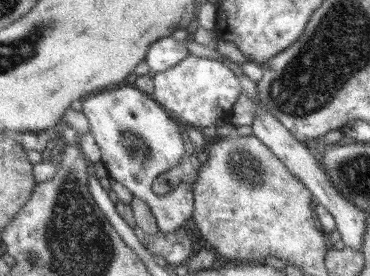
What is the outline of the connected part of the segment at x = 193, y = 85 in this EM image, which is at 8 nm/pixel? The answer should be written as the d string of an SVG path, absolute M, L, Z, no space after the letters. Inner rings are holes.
M192 55L173 68L156 73L153 82L154 91L151 97L170 111L175 118L200 130L206 126L216 126L218 118L228 119L234 102L242 96L242 84L231 68L221 61Z

